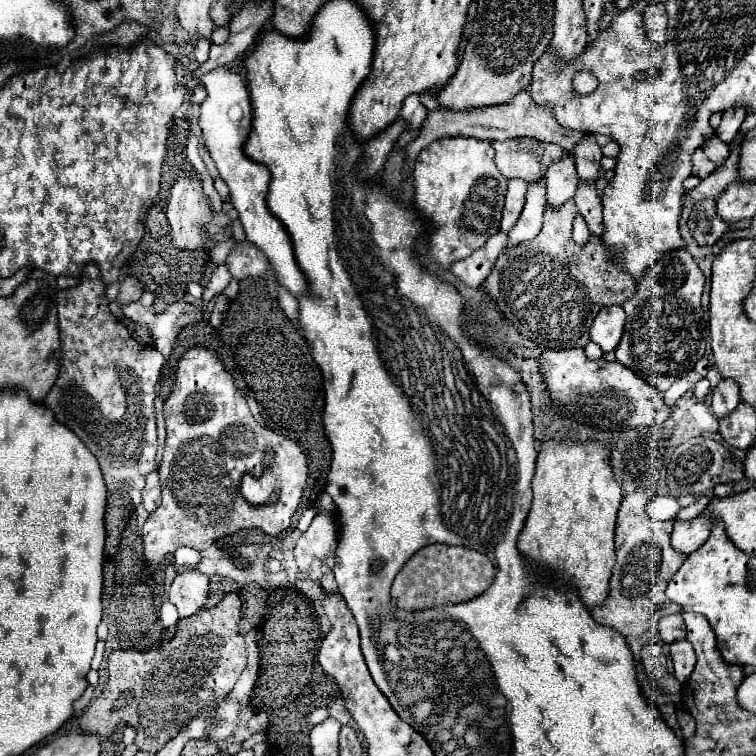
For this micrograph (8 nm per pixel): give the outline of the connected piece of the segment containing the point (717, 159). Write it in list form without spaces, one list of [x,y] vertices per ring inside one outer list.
[[[714,135],[714,137],[710,137],[710,139],[706,141],[706,145],[704,145],[704,153],[706,153],[706,155],[708,155],[708,159],[710,159],[710,161],[714,161],[716,165],[722,165],[722,163],[726,161],[728,151],[730,151],[730,147],[728,147],[726,143],[722,143],[716,135]]]

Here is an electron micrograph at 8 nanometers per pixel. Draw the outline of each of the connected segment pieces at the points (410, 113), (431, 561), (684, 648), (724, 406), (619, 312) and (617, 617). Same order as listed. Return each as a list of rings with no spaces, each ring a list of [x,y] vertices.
[[[410,95],[410,97],[404,101],[400,115],[402,115],[402,119],[408,123],[408,127],[422,127],[428,111],[426,111],[426,107],[420,103],[420,97],[418,97],[418,95]]]
[[[444,543],[426,545],[416,555],[412,555],[396,575],[396,583],[392,585],[392,601],[408,611],[470,601],[486,591],[488,585],[492,585],[494,575],[494,565],[490,565],[490,559],[482,553],[476,553],[468,547],[452,547]]]
[[[676,641],[670,645],[670,657],[674,663],[674,675],[684,685],[686,679],[692,675],[694,665],[696,665],[694,647],[688,641]]]
[[[720,379],[712,391],[712,411],[716,417],[732,413],[740,403],[740,387],[732,379]]]
[[[610,305],[600,309],[590,329],[590,341],[598,343],[602,351],[614,351],[616,345],[620,343],[624,321],[626,321],[626,315],[620,305]]]
[[[640,487],[622,499],[616,519],[616,537],[614,537],[616,565],[610,577],[608,599],[592,609],[592,617],[598,623],[612,627],[626,637],[632,633],[646,633],[654,629],[656,621],[662,619],[664,615],[682,613],[682,607],[672,603],[664,595],[664,591],[668,581],[680,569],[686,557],[670,545],[674,523],[672,521],[656,523],[648,517],[646,505],[654,495],[656,495],[656,487]]]

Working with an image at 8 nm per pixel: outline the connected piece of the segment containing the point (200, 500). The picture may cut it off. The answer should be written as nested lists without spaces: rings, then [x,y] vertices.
[[[194,347],[182,355],[176,381],[164,401],[164,417],[168,437],[158,467],[162,505],[150,513],[142,529],[144,557],[150,573],[156,571],[166,555],[182,545],[208,549],[214,541],[240,529],[262,529],[268,535],[278,535],[288,529],[296,511],[296,499],[288,499],[284,493],[276,503],[256,507],[240,495],[244,473],[262,467],[266,453],[276,447],[278,441],[286,441],[286,437],[274,435],[256,423],[230,371],[226,371],[212,349]]]

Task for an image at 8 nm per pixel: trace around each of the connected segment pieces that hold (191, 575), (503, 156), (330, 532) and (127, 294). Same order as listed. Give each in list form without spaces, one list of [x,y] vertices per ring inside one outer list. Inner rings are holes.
[[[196,569],[178,573],[170,587],[168,599],[176,605],[180,617],[192,617],[204,609],[208,599],[208,577]]]
[[[526,137],[494,141],[492,147],[496,149],[496,167],[500,173],[506,179],[520,177],[526,183],[542,179],[548,165],[566,153],[560,145]]]
[[[328,515],[314,517],[310,527],[298,539],[298,545],[294,551],[298,567],[302,571],[308,571],[314,557],[324,559],[326,555],[334,553],[336,541],[338,541],[338,527],[336,527],[334,519]]]
[[[124,269],[124,275],[126,275],[126,279],[124,279],[122,285],[120,285],[120,297],[118,297],[118,301],[112,301],[112,303],[110,303],[110,311],[112,311],[118,319],[122,317],[122,307],[124,307],[124,305],[128,305],[128,303],[132,303],[132,301],[138,301],[138,299],[142,297],[142,293],[148,291],[146,285],[144,285],[140,279],[136,279],[134,275],[126,273],[126,269]]]

